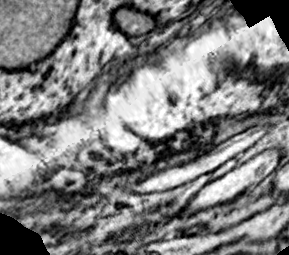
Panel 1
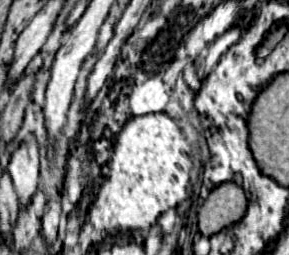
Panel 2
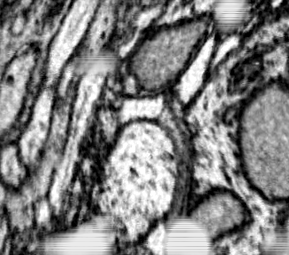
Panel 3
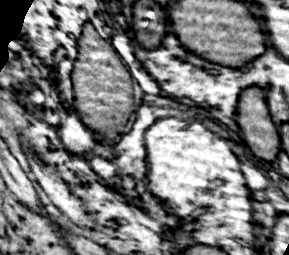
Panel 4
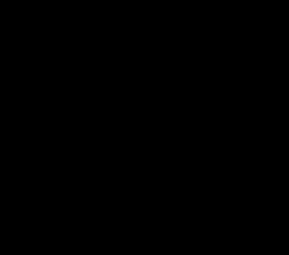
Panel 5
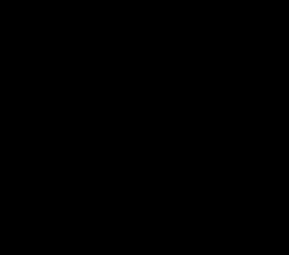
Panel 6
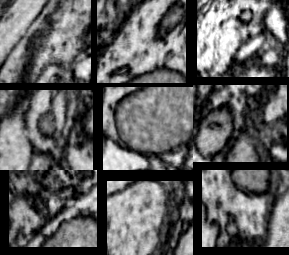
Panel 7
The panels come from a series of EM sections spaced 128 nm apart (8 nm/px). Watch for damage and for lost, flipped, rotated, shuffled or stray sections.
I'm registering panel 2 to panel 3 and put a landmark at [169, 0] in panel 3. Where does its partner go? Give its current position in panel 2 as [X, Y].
[168, 3]

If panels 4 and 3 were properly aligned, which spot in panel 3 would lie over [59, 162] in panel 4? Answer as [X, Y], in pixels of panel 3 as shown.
[76, 68]

